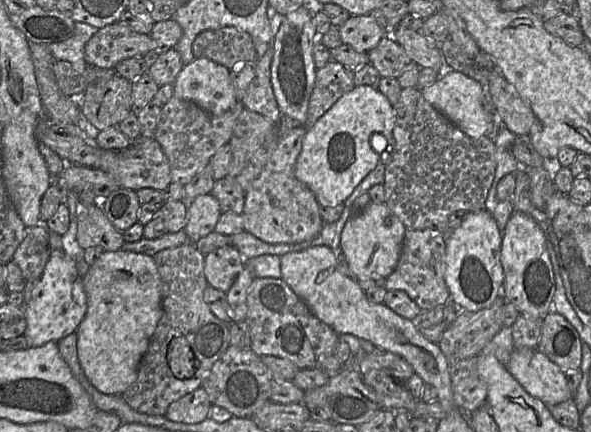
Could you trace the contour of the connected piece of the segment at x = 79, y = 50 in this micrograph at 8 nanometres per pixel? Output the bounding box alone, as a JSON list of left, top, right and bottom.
[47,22,99,74]

